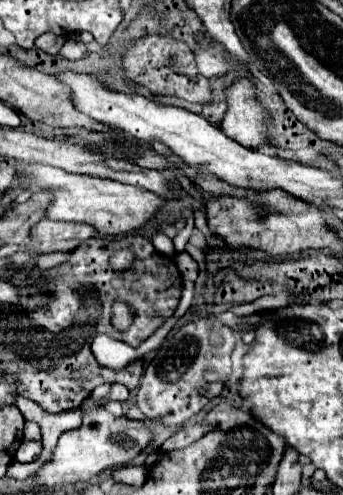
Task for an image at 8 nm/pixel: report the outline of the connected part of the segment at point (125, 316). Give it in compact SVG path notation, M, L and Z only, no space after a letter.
M115 302L113 304L113 320L111 320L111 324L117 328L117 330L127 330L129 326L131 326L131 322L133 322L133 316L131 316L131 312L129 312L129 308L123 304L123 302Z

